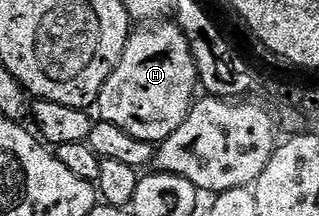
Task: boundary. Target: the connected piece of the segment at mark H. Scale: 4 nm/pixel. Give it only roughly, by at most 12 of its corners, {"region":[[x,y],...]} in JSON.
{"region":[[145,23],[94,105],[153,146],[198,92],[179,24]]}

